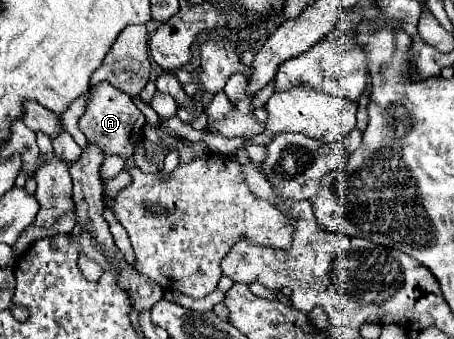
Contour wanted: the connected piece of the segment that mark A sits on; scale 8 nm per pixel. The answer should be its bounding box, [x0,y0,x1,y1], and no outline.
[78,84,146,158]

